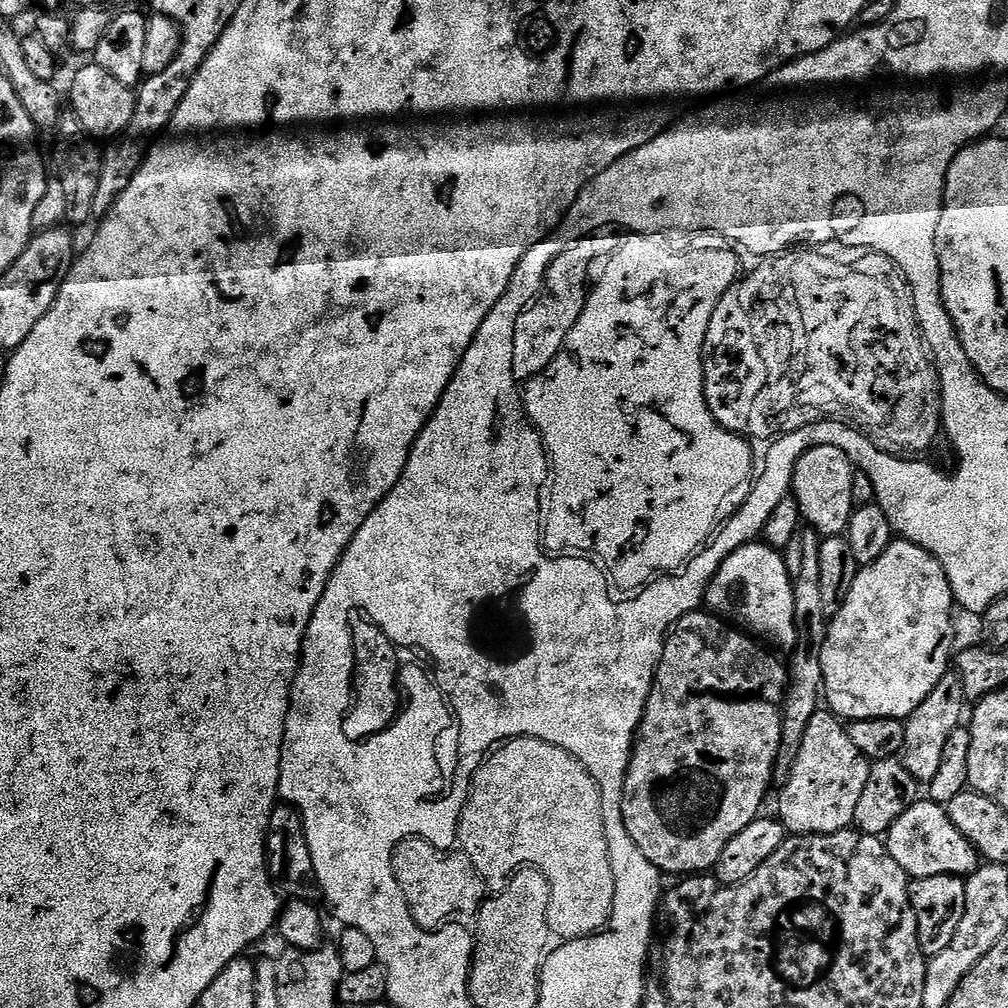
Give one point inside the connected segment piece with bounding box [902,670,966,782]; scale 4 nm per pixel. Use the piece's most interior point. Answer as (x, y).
(927, 730)

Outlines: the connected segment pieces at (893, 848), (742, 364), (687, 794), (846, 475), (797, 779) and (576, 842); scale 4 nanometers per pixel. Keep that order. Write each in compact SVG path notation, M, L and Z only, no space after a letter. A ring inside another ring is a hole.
M930 798L917 799L902 818L898 818L886 833L890 858L906 870L910 878L934 878L935 876L958 876L967 878L980 867L982 857L976 847L954 826L943 804L935 804Z
M796 240L796 244L784 244L784 248L776 248L776 252L812 252L812 256L788 256L788 260L764 264L752 280L741 279L736 284L736 292L728 292L728 300L720 300L714 310L714 318L710 318L710 330L706 332L702 350L703 394L715 420L728 432L752 439L766 435L773 437L789 428L797 428L802 423L815 422L826 416L840 416L840 420L852 420L852 424L860 424L864 432L872 432L872 436L876 436L876 444L880 444L880 448L888 448L892 456L916 458L924 454L942 430L940 378L936 375L936 369L924 364L924 352L920 352L920 340L916 340L916 328L912 328L915 319L912 308L906 308L904 280L896 280L888 260L876 257L870 246L862 242L844 244L844 240ZM852 256L864 256L864 260L848 264Z
M697 610L683 616L664 641L660 665L656 667L656 677L650 690L650 698L644 707L644 717L632 741L632 757L628 763L624 801L622 802L622 818L626 822L626 830L630 830L630 838L638 842L638 850L654 862L661 873L684 872L680 874L708 874L713 871L722 858L722 850L750 822L760 815L760 807L764 804L764 795L768 787L773 787L772 772L776 769L778 750L782 742L782 718L784 717L784 693L788 687L788 673L785 665L771 656L767 647L761 646L753 637L737 630L733 625L723 621L719 616L707 611Z
M814 446L794 464L790 495L798 502L801 521L821 537L844 536L854 507L857 469L835 446Z
M818 710L814 714L814 718L810 718L810 726L806 726L806 734L802 738L802 744L798 750L798 758L794 762L794 766L788 775L788 781L783 784L780 796L780 813L778 819L789 833L797 836L817 836L818 834L834 834L835 832L843 832L856 819L856 811L858 810L858 798L862 798L862 790L866 788L866 778L868 777L868 769L870 761L863 756L858 750L858 746L854 746L854 742L850 742L847 727L837 717L833 716L831 711Z
M522 736L519 740L507 741L503 746L497 747L480 765L480 769L472 775L472 786L468 789L468 800L460 815L460 827L458 829L458 848L468 855L470 862L479 870L485 881L492 882L499 876L508 878L517 869L524 865L532 865L549 880L552 897L549 906L549 933L553 937L561 936L561 941L582 940L585 936L599 933L609 927L612 919L612 907L614 906L614 870L610 870L610 850L606 846L606 826L602 818L602 798L594 778L582 767L575 758L566 754L553 744L547 744L541 740L534 740L530 736Z

